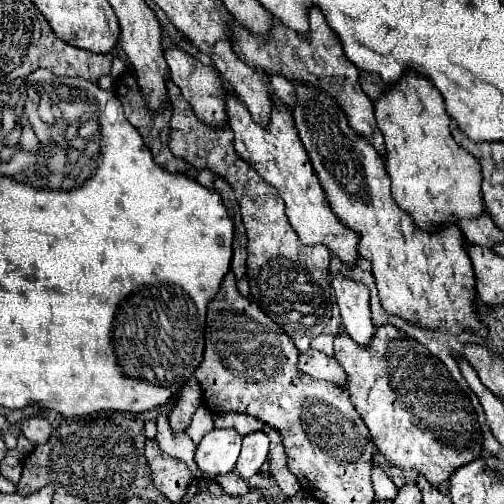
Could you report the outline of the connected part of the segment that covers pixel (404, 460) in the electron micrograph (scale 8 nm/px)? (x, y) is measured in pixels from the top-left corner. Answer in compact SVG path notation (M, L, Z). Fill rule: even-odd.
M399 333L399 343L371 343L367 349L357 347L347 335L339 335L335 339L335 359L347 373L347 391L359 415L373 435L373 443L385 455L387 461L401 469L413 469L427 477L427 481L439 489L447 485L453 471L481 457L481 427L477 423L477 413L471 405L467 391L459 385L455 375L461 375L457 359L447 353L447 357L431 357L423 345L415 345L415 341L407 341L403 333Z

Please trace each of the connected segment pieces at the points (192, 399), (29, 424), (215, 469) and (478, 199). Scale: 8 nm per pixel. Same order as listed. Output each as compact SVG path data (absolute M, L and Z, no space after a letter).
M191 375L187 385L181 387L181 391L173 403L173 409L169 413L169 423L175 433L185 431L185 427L189 425L187 419L193 417L197 407L201 407L201 387L199 387L197 379Z
M29 417L29 419L23 419L23 423L21 423L21 433L23 433L33 445L43 445L43 443L47 443L47 439L51 437L51 431L53 431L53 427L51 427L49 421L43 419L43 417Z
M235 429L209 431L195 451L195 463L203 471L203 477L215 479L235 469L241 449L241 435Z
M405 73L399 83L389 87L383 97L375 101L375 119L377 127L385 137L387 147L387 175L391 177L393 185L393 199L401 209L407 209L413 223L419 229L437 231L447 223L457 223L459 219L477 219L483 207L483 193L481 193L481 167L463 147L459 147L449 129L449 115L445 111L443 97L437 93L435 85L427 77L419 77L415 73Z

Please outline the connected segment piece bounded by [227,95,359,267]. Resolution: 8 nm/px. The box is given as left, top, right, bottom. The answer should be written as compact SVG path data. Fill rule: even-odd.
M229 95L227 97L227 115L229 115L229 125L235 133L233 145L235 145L237 155L243 161L247 161L263 177L263 181L273 185L277 189L277 193L283 197L289 223L291 223L293 231L299 235L301 243L303 245L321 243L331 253L335 253L345 265L353 267L359 261L359 255L357 255L359 235L353 229L345 227L341 223L341 219L333 213L333 209L329 207L329 201L319 183L319 177L317 177L317 173L311 165L311 159L309 159L309 155L297 135L297 129L293 125L291 111L287 107L273 109L269 127L263 129L263 127L255 125L247 107L235 95Z

